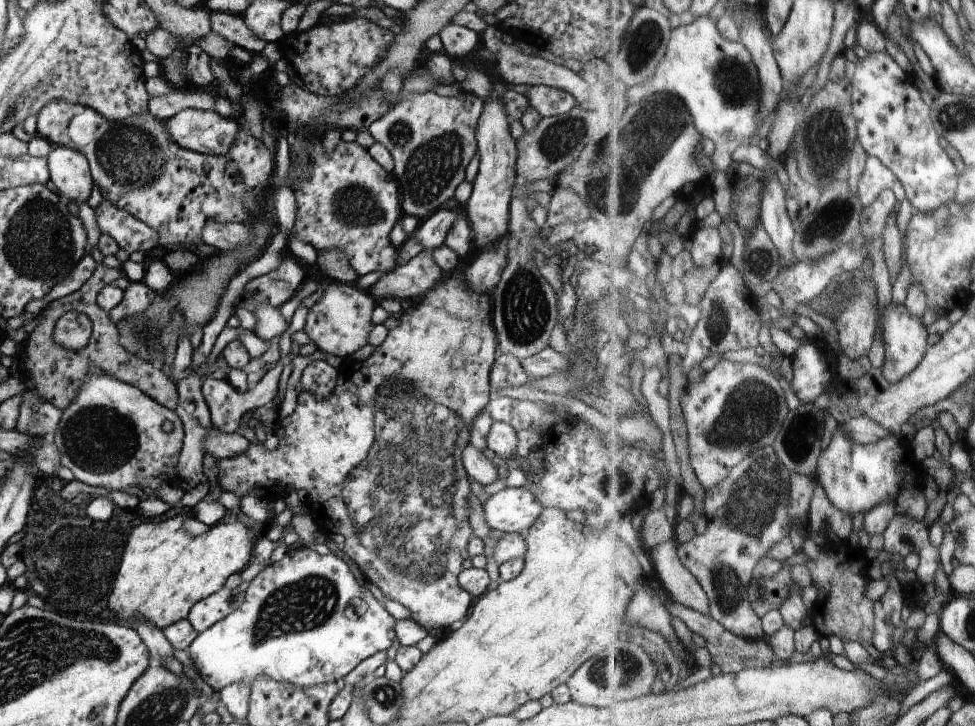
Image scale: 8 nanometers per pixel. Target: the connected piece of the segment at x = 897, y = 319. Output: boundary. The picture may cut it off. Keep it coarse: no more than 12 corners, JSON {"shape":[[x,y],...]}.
{"shape":[[907,303],[881,310],[885,375],[902,382],[925,361],[930,330]]}

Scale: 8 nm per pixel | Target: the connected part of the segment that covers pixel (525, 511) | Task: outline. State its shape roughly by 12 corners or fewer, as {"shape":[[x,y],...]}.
{"shape":[[526,487],[482,507],[496,535],[527,532],[544,510]]}

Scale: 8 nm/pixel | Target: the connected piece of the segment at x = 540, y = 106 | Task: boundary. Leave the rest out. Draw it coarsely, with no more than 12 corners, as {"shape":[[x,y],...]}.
{"shape":[[529,85],[524,94],[542,117],[568,113],[578,101],[568,91]]}

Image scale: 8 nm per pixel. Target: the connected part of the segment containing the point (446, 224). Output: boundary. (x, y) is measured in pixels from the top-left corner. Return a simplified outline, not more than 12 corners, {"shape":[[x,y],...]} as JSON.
{"shape":[[448,207],[420,220],[414,237],[423,249],[444,244],[459,216]]}

